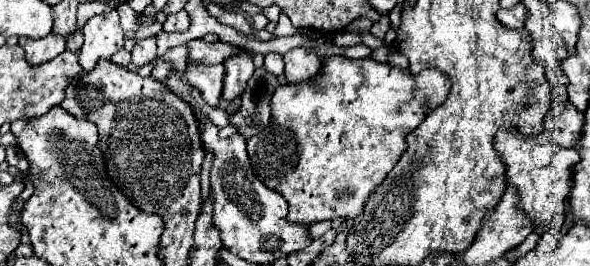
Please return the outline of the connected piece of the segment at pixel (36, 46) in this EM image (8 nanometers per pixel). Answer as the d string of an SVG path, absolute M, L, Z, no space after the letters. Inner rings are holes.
M50 33L44 39L20 43L20 45L26 51L26 61L30 65L42 65L46 61L52 61L56 55L60 55L66 49L66 41L54 33Z

